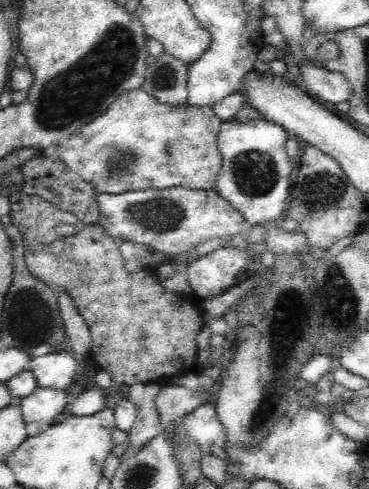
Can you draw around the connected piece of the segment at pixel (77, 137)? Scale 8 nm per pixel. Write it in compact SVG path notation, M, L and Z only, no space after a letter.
M130 90L114 99L104 114L88 122L69 139L57 145L57 155L72 172L89 182L96 194L120 194L127 190L169 189L170 186L188 186L194 190L215 188L222 168L218 150L218 132L222 119L216 116L213 105L178 106L162 104L145 90Z

